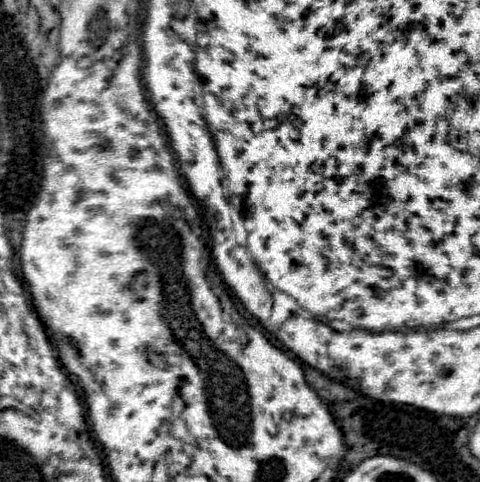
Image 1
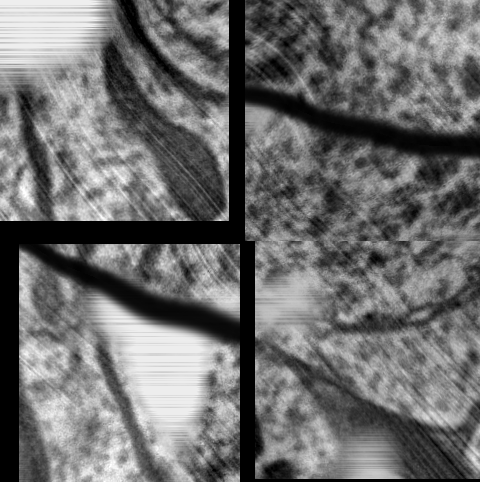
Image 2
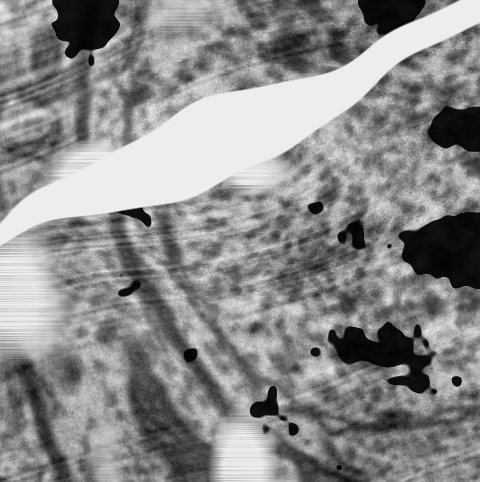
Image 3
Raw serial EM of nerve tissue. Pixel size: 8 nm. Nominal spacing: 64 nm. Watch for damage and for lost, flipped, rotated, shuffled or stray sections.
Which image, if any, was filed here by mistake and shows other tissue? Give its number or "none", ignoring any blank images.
none

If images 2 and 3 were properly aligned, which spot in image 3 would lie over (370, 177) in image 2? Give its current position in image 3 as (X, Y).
(391, 258)

